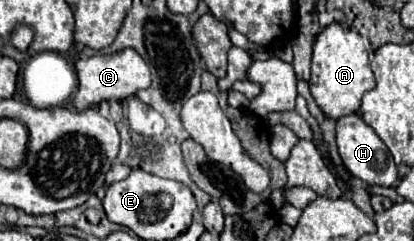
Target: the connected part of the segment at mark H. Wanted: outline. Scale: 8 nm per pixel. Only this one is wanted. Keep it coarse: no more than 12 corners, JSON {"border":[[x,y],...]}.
{"border":[[357,115],[337,121],[347,171],[367,185],[393,187],[397,167]]}

